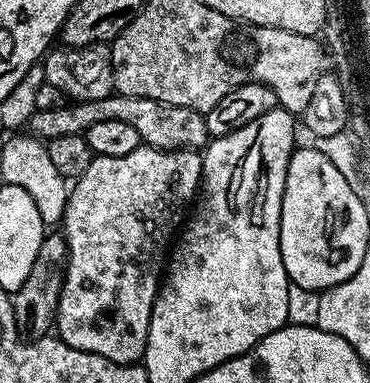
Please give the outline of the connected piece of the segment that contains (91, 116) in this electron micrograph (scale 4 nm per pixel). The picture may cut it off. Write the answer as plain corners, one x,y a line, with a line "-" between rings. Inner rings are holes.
113,94
97,100
81,100
65,102
60,108
37,110
29,118
26,128
37,140
50,141
60,138
62,134
86,134
94,122
127,122
138,130
141,141
149,148
161,148
164,152
183,152
200,150
207,145
208,121
205,113
195,112
186,106
170,106
166,102
158,102
154,98
138,98
137,96
121,96

